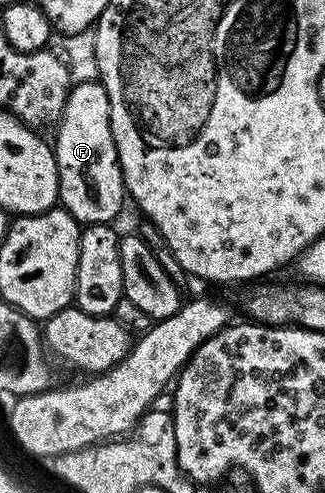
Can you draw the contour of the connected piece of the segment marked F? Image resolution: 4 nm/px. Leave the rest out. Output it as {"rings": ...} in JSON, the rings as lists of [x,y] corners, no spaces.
{"rings":[[[101,80],[79,81],[73,86],[64,103],[62,120],[56,126],[58,134],[52,137],[52,148],[58,168],[58,200],[83,226],[105,225],[113,222],[122,209],[122,200],[127,200],[126,184],[122,182],[122,168],[118,162],[116,143],[110,122],[110,100]]]}

